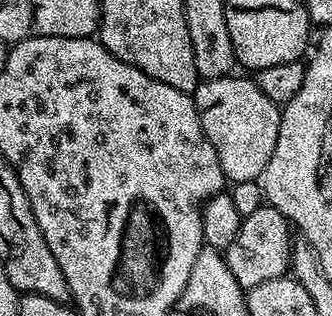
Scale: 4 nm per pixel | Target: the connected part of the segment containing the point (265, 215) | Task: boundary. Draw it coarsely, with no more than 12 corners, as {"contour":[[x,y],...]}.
{"contour":[[267,204],[224,255],[244,290],[289,273],[289,220]]}

